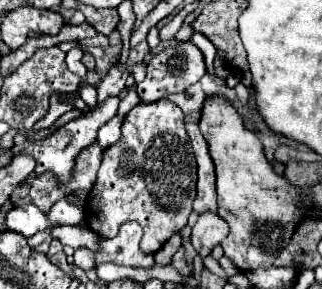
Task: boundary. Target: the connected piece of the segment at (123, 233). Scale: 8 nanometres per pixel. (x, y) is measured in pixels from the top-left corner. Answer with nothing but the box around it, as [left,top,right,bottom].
[95,221,155,267]

